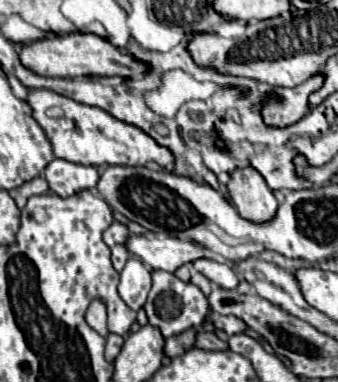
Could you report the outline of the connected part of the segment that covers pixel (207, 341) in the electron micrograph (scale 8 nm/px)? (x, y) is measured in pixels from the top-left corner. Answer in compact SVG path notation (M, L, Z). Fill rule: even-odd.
M198 332L196 334L196 342L194 342L196 348L202 348L202 350L226 350L228 344L224 340L220 340L216 336L216 332Z

